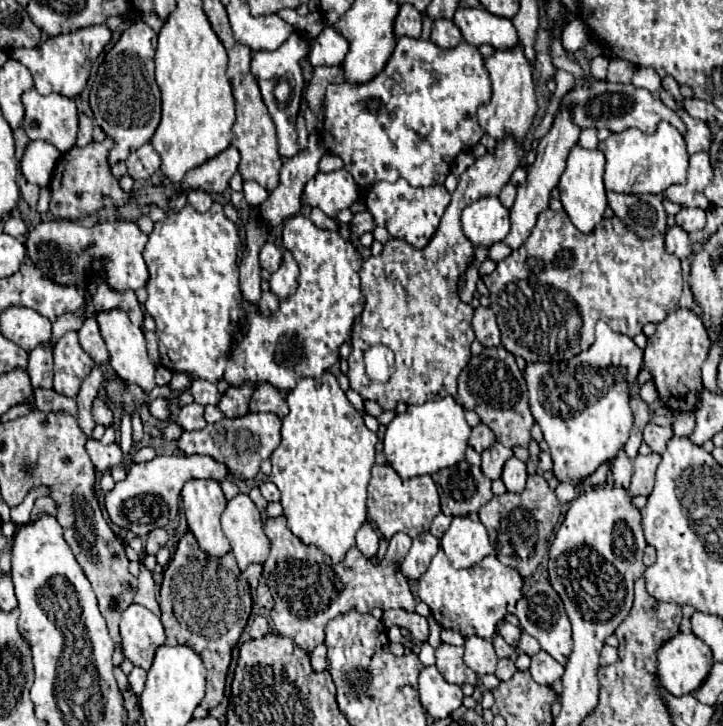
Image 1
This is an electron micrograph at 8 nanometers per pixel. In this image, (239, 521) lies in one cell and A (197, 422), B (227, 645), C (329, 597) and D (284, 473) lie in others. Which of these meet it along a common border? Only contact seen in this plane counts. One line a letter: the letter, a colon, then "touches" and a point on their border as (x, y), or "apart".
A: apart
B: touches (236, 560)
C: touches (268, 539)
D: apart

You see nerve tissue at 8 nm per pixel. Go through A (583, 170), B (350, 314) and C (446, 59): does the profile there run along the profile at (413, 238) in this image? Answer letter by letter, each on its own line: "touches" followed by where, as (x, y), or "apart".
A: apart
B: apart
C: touches (406, 181)

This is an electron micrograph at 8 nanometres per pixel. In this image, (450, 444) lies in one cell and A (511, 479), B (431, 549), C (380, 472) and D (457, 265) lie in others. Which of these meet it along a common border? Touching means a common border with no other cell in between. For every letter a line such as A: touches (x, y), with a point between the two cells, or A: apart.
A: apart
B: apart
C: touches (409, 477)
D: touches (432, 399)

